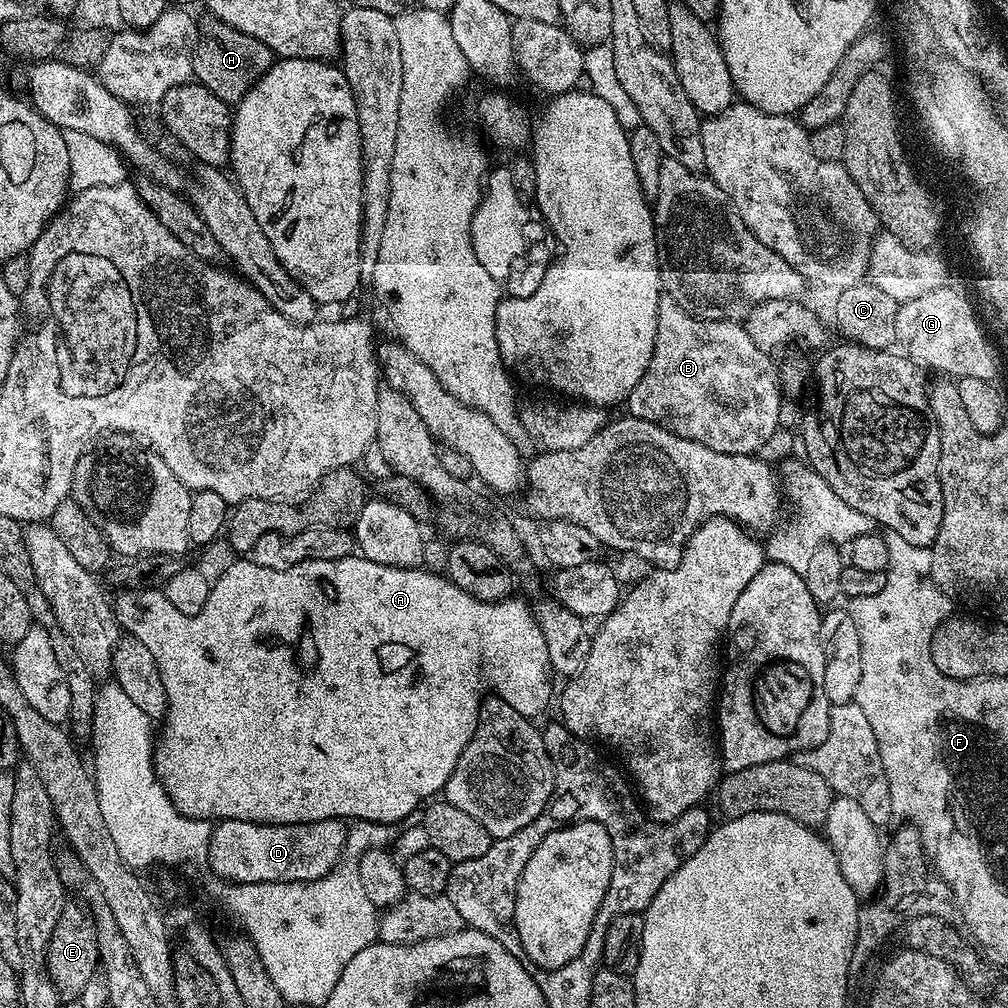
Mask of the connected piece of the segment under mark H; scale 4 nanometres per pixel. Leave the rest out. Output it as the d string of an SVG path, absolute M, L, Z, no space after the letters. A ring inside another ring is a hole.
M201 19L198 24L192 74L199 84L210 90L210 94L222 98L226 105L235 106L271 70L274 54L262 42L258 42L258 38L242 34L242 30L234 30L234 26L221 20L207 19Z

